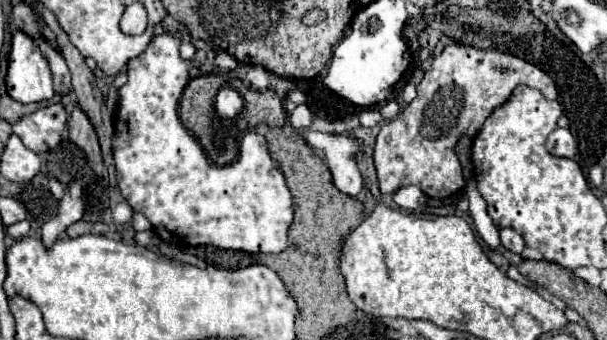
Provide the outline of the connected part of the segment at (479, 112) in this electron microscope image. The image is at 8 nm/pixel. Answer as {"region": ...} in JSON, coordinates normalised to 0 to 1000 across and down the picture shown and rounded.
{"region":[[[740,132],[730,144],[723,168],[713,174],[710,197],[700,209],[700,226],[694,250],[687,256],[687,285],[674,315],[667,315],[654,350],[634,362],[621,397],[614,468],[618,468],[618,497],[624,521],[624,562],[631,574],[647,574],[654,556],[671,550],[671,544],[687,544],[703,579],[717,585],[733,585],[743,579],[746,568],[763,556],[763,509],[756,468],[746,444],[753,409],[769,391],[769,397],[786,397],[799,350],[809,338],[809,326],[835,297],[842,268],[852,250],[868,250],[878,262],[888,262],[901,291],[918,288],[914,238],[888,197],[819,150],[792,150],[783,138],[769,132]]]}

